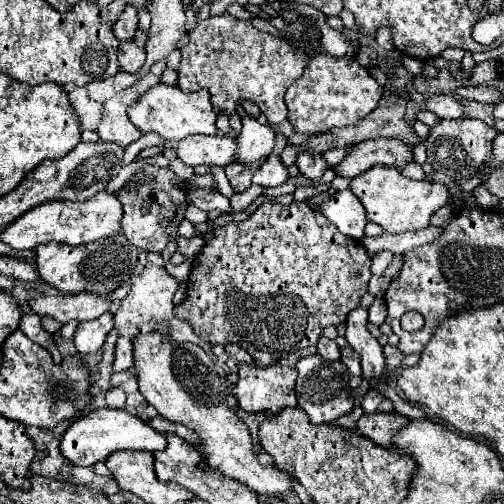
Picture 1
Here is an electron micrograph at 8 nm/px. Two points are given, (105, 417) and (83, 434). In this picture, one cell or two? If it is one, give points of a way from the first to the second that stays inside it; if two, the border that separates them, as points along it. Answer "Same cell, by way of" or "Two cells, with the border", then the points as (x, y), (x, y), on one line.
Same cell, by way of (96, 427)

